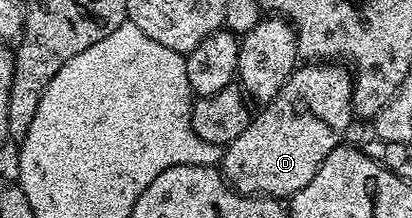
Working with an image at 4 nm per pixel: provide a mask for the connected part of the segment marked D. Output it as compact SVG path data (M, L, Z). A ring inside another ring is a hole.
M311 61L300 66L289 77L289 81L254 116L250 125L237 137L237 141L228 143L223 152L221 170L223 178L244 197L270 197L280 201L297 194L321 169L325 157L333 153L335 147L344 142L343 134L351 127L353 108L351 89L353 75L346 66L335 61Z

